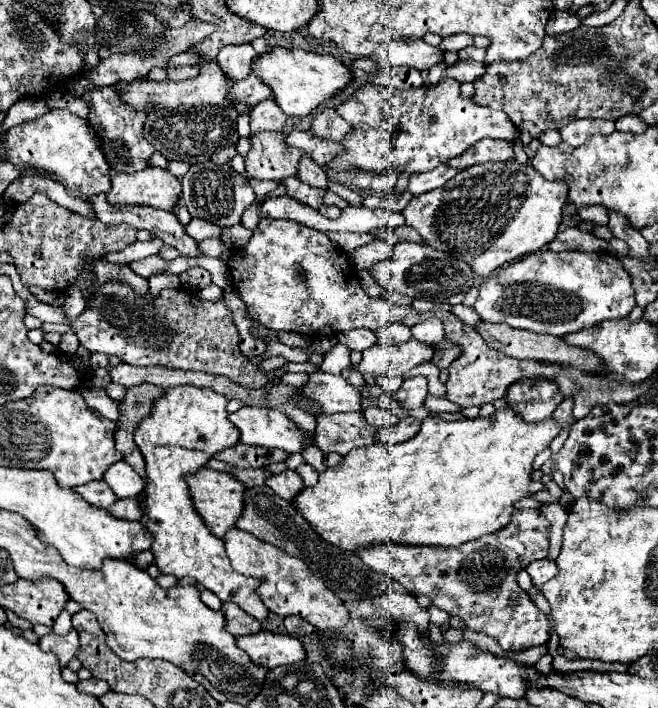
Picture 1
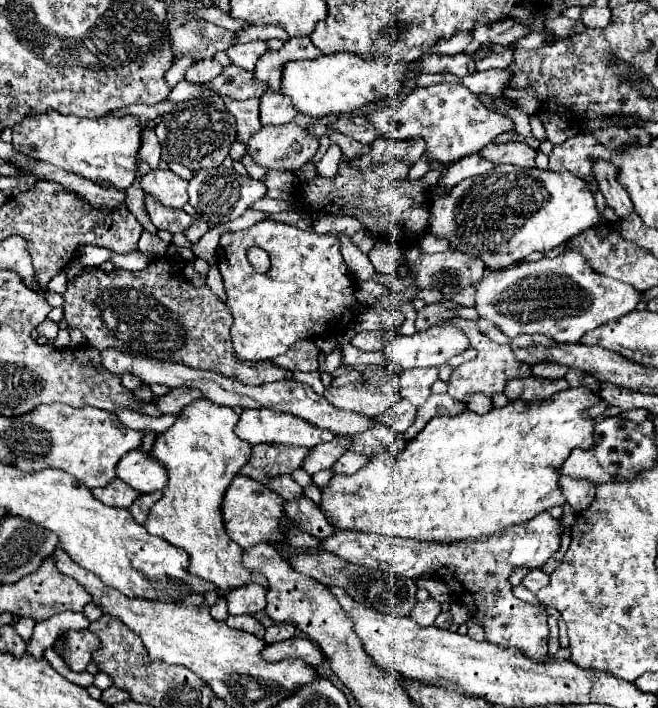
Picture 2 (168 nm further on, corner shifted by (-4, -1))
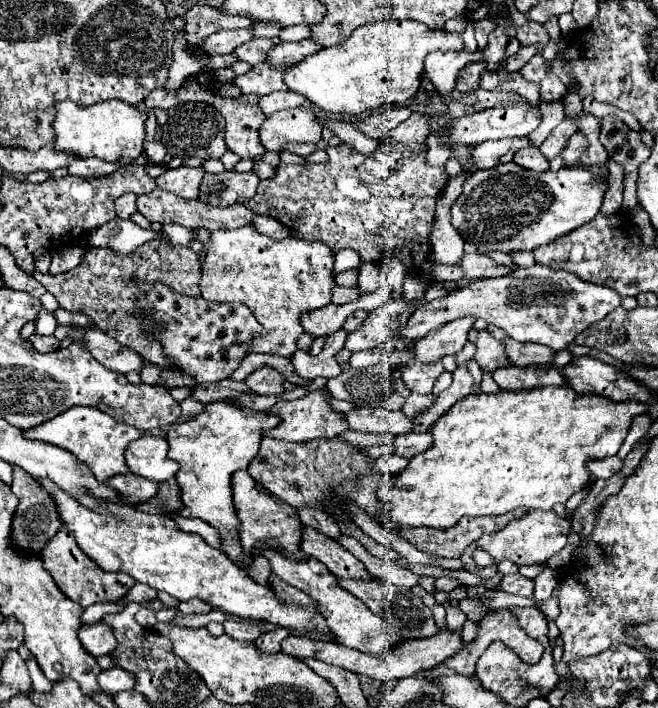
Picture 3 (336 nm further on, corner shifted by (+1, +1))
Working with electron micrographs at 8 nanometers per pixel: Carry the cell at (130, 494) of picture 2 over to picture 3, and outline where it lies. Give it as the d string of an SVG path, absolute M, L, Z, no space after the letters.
M135 474L113 476L105 484L111 484L111 488L115 488L115 492L119 492L119 496L127 496L127 500L147 502L147 500L151 500L151 496L157 494L157 482L143 480L141 476L135 476Z

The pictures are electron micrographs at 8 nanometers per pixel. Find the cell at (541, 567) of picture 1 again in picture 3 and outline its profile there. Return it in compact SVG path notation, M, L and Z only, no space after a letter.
M507 574L501 580L501 590L511 592L511 594L519 594L519 596L533 596L533 580L517 574Z

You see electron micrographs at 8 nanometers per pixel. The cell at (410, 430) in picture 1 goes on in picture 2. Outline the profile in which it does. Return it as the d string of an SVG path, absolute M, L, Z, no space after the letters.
M432 394L424 402L424 406L418 408L418 416L416 416L414 424L404 432L404 438L412 440L434 416L456 416L456 414L460 414L464 410L466 410L464 402L458 402L452 396L448 396L448 394Z

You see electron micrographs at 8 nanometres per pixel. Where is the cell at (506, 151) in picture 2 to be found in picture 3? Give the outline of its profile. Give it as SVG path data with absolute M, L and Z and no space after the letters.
M535 146L521 148L519 152L515 152L513 162L519 164L519 166L523 166L523 168L537 170L537 172L543 172L543 170L549 168L549 162L543 158L543 154L539 152L539 148L535 148Z

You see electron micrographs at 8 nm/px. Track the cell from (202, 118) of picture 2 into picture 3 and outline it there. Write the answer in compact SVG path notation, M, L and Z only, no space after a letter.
M203 102L177 104L175 108L167 110L167 122L163 124L161 142L163 142L163 146L167 148L167 152L171 156L201 158L201 160L221 158L227 152L225 120L215 108L211 108L211 104L203 104Z

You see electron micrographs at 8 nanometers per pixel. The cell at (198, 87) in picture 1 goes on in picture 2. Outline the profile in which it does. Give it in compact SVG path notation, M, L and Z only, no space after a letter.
M226 66L224 72L214 78L212 82L204 84L206 88L214 88L218 96L230 96L234 100L246 100L246 98L260 98L264 92L268 92L268 86L264 82L256 80L252 72L238 68L238 66Z

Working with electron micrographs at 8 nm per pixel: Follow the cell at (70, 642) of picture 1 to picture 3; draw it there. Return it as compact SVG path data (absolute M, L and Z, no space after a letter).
M83 624L79 628L79 640L91 656L109 654L115 648L115 636L107 624Z

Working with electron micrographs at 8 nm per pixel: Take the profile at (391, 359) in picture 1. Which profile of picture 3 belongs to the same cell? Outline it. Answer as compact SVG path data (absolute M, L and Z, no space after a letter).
M459 318L435 332L423 336L423 340L413 342L413 360L421 364L439 362L445 356L455 356L467 344L467 332L473 326L473 318Z

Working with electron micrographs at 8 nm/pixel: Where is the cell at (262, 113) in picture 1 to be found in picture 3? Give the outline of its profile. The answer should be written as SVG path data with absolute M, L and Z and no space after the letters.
M271 92L267 96L261 96L259 100L259 108L263 110L265 116L271 116L273 112L279 112L279 110L287 110L287 108L297 108L297 106L303 106L305 104L305 98L295 94L295 92Z

